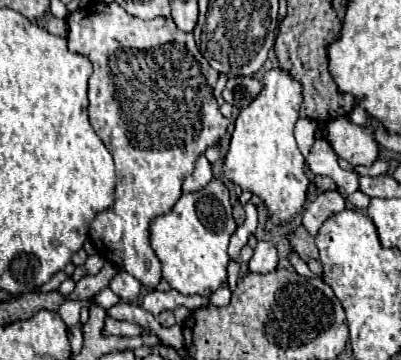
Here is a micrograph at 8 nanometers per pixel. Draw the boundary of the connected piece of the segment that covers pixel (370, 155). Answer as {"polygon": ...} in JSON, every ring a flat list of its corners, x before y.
{"polygon":[[348,118,328,122,328,138,334,152,352,166,372,166,378,160,378,142,366,126,352,124]]}

